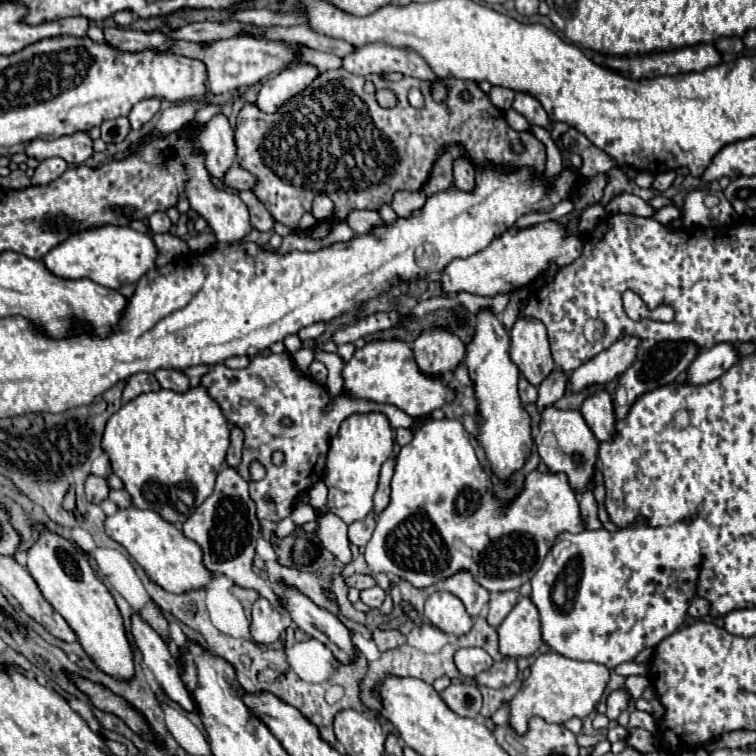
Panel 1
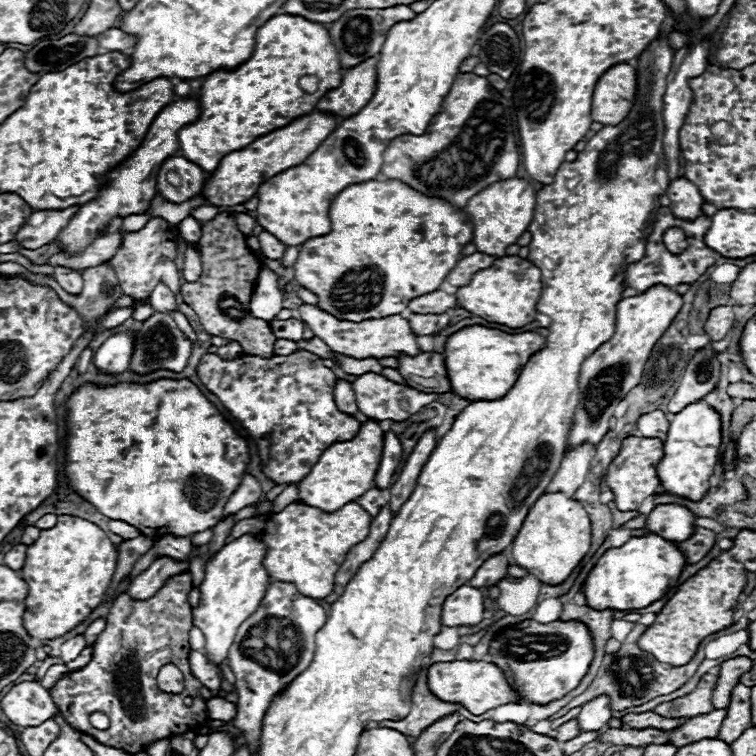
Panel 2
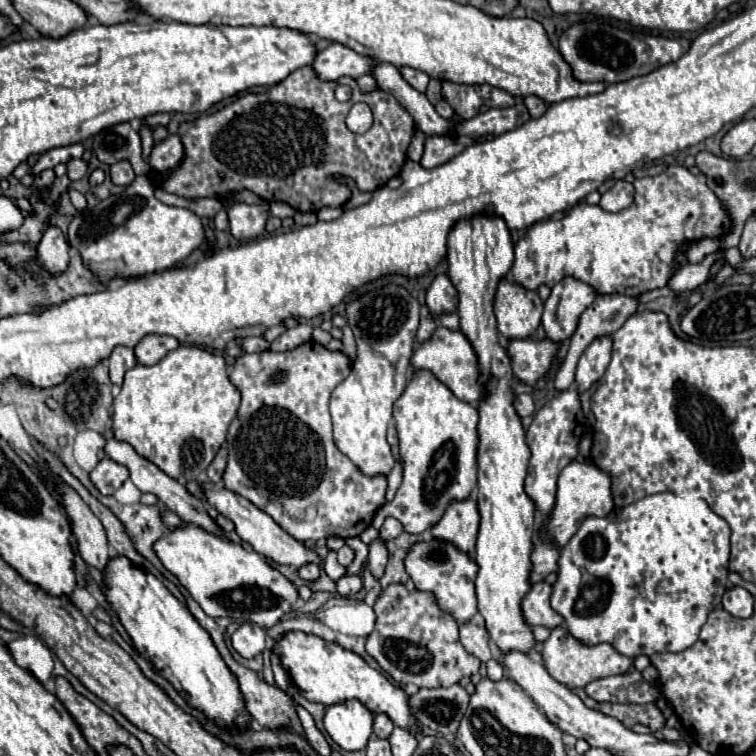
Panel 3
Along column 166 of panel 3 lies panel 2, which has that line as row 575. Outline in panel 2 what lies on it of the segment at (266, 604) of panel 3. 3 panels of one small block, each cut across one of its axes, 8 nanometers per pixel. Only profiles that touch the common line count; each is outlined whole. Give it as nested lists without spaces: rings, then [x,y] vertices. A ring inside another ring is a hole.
[[[562,492],[542,494],[532,510],[528,512],[520,532],[512,542],[514,564],[526,568],[528,574],[536,576],[540,582],[556,586],[562,584],[570,572],[582,562],[590,550],[592,528],[590,518],[578,500],[566,498]]]

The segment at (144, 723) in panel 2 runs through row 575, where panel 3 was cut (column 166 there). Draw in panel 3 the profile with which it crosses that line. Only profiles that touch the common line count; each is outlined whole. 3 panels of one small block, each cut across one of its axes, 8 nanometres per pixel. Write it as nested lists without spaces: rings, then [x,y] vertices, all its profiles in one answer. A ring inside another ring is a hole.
[[[306,66],[306,68],[300,68],[300,70],[292,72],[286,80],[282,80],[280,84],[268,88],[266,92],[244,94],[244,98],[240,96],[236,102],[224,106],[222,110],[218,110],[218,112],[214,112],[214,114],[200,116],[200,118],[194,120],[194,122],[184,122],[184,124],[180,126],[180,138],[182,138],[182,142],[184,142],[186,158],[184,158],[184,162],[182,162],[176,170],[172,170],[166,178],[162,178],[162,188],[164,188],[166,192],[172,192],[172,194],[178,194],[178,196],[184,196],[184,198],[218,198],[218,200],[224,200],[226,196],[230,196],[230,194],[234,194],[234,192],[240,192],[240,190],[250,190],[250,192],[258,194],[262,200],[266,200],[266,202],[280,200],[280,202],[290,204],[290,206],[292,206],[294,210],[298,210],[298,212],[318,212],[318,210],[324,208],[324,206],[344,206],[344,204],[348,202],[348,198],[350,198],[352,192],[350,192],[350,188],[348,188],[346,184],[342,184],[338,178],[352,178],[352,180],[356,182],[358,190],[374,192],[376,188],[384,186],[392,176],[398,176],[398,174],[400,174],[400,170],[402,170],[402,166],[404,166],[404,162],[406,162],[406,152],[408,152],[410,140],[412,140],[412,136],[414,136],[414,120],[412,120],[412,116],[410,116],[392,96],[388,96],[388,92],[384,92],[384,90],[362,92],[362,90],[358,88],[356,80],[352,80],[352,78],[348,78],[348,76],[340,78],[338,84],[348,84],[348,86],[352,88],[352,98],[350,98],[348,102],[338,102],[338,100],[334,98],[336,82],[322,82],[322,80],[318,80],[316,74],[314,74],[314,70],[312,70],[310,66]],[[356,102],[366,102],[366,104],[370,106],[372,114],[374,114],[374,124],[372,124],[372,128],[370,128],[368,132],[364,132],[364,134],[354,134],[354,132],[350,132],[348,126],[346,126],[346,116],[348,116],[352,104],[356,104]],[[220,172],[226,174],[224,180],[218,176]]]

